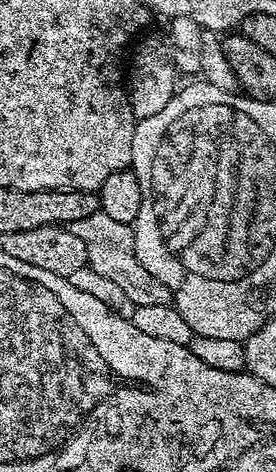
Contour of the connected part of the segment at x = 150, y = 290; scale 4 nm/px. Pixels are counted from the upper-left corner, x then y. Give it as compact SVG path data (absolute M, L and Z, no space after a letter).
M98 210L95 214L87 214L87 218L79 218L79 222L71 222L67 227L71 234L75 234L87 246L88 268L95 270L95 274L103 274L111 282L115 282L122 288L123 294L131 298L134 306L159 306L170 303L171 294L143 262L135 254L135 238L133 229L128 224L111 218L103 211Z

